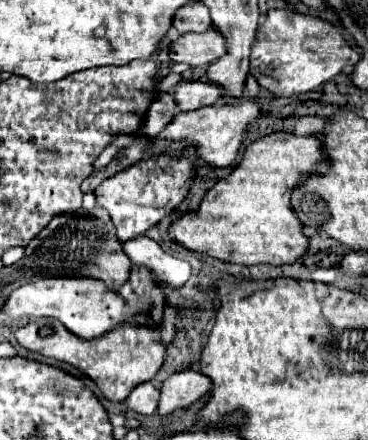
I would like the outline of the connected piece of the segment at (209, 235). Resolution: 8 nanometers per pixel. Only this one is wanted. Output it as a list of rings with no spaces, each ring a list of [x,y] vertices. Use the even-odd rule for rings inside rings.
[[[271,133],[267,137],[261,137],[259,141],[251,143],[245,149],[241,163],[207,191],[199,209],[193,211],[193,215],[199,217],[189,217],[189,219],[181,217],[169,227],[169,237],[191,251],[211,255],[225,263],[237,263],[237,265],[267,263],[275,267],[295,263],[309,249],[309,237],[303,233],[303,223],[299,221],[295,209],[291,207],[291,193],[299,185],[299,165],[303,161],[309,161],[313,165],[315,163],[327,165],[323,147],[317,145],[317,137],[299,137],[293,133]]]

